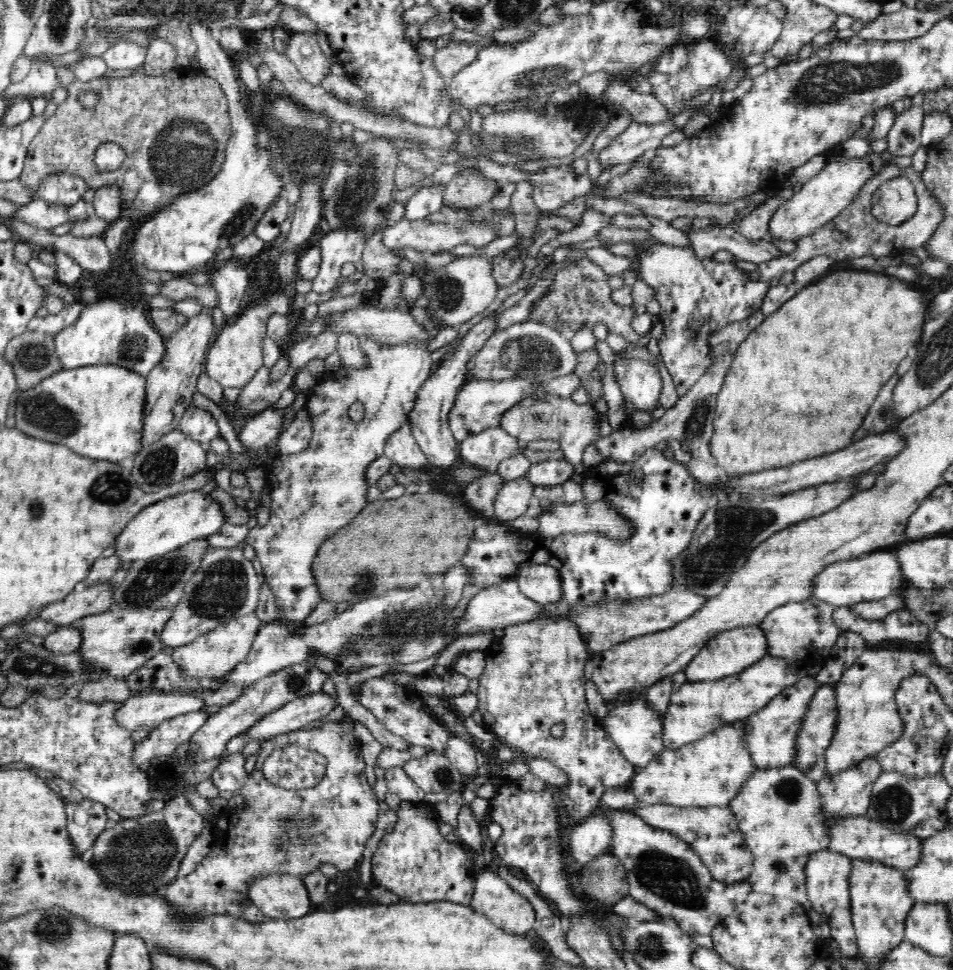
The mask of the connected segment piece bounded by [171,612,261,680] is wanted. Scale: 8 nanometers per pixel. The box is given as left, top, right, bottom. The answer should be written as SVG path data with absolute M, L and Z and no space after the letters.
M255 612L230 620L209 633L201 634L190 644L174 647L174 651L171 653L172 660L179 666L183 676L219 680L226 674L230 674L248 656L260 625L261 618Z

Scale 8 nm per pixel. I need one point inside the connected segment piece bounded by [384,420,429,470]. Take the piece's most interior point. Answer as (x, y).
(402, 449)

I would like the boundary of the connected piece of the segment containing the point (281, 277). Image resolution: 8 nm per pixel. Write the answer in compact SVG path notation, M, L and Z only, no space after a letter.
M284 250L278 256L276 270L273 280L277 281L277 289L269 295L265 294L265 299L255 307L246 308L237 317L233 324L226 325L218 334L218 337L208 348L205 356L206 374L211 378L211 382L220 384L222 388L242 388L245 387L259 368L262 368L262 340L266 336L266 322L272 314L288 314L293 308L290 305L290 298L286 296L286 288L297 274L298 257L294 252Z

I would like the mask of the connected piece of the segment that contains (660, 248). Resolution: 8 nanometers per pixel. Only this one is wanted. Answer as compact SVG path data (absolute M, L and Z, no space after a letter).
M669 242L666 245L639 244L647 248L637 258L639 278L654 289L654 298L661 306L658 315L665 331L657 344L673 378L675 390L682 396L713 361L708 357L712 348L707 342L708 336L730 322L740 322L758 312L770 286L757 278L755 273L737 269L733 261L716 263L710 256L696 258L692 247L678 247Z

